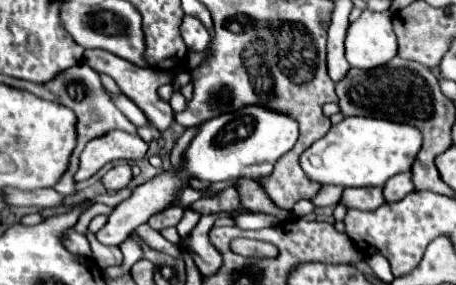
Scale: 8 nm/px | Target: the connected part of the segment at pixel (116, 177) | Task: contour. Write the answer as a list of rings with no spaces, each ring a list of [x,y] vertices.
[[[119,164],[103,176],[103,184],[107,190],[121,190],[129,182],[131,182],[131,166],[129,164]]]

